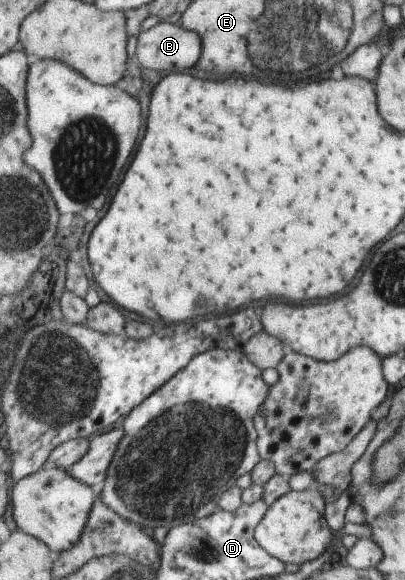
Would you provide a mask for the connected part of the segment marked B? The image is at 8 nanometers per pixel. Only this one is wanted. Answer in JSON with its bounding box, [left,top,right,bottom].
[136,20,204,75]

